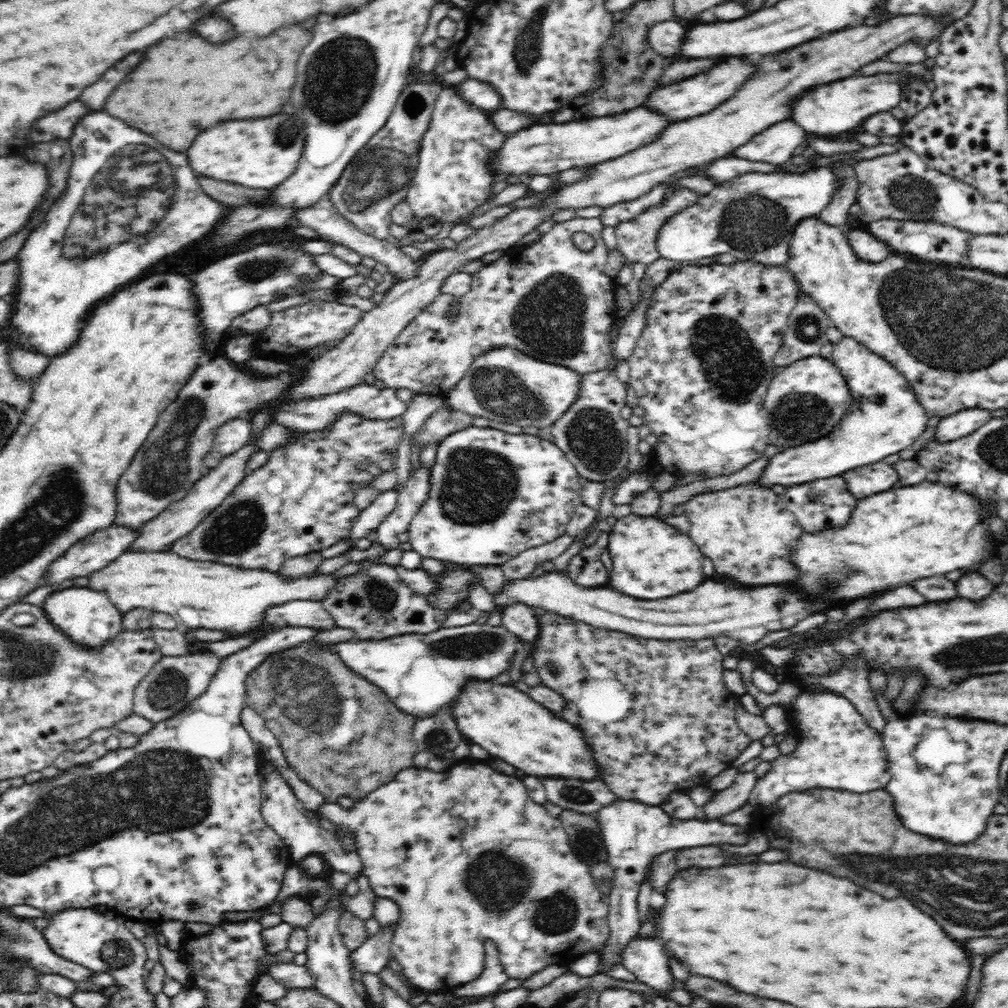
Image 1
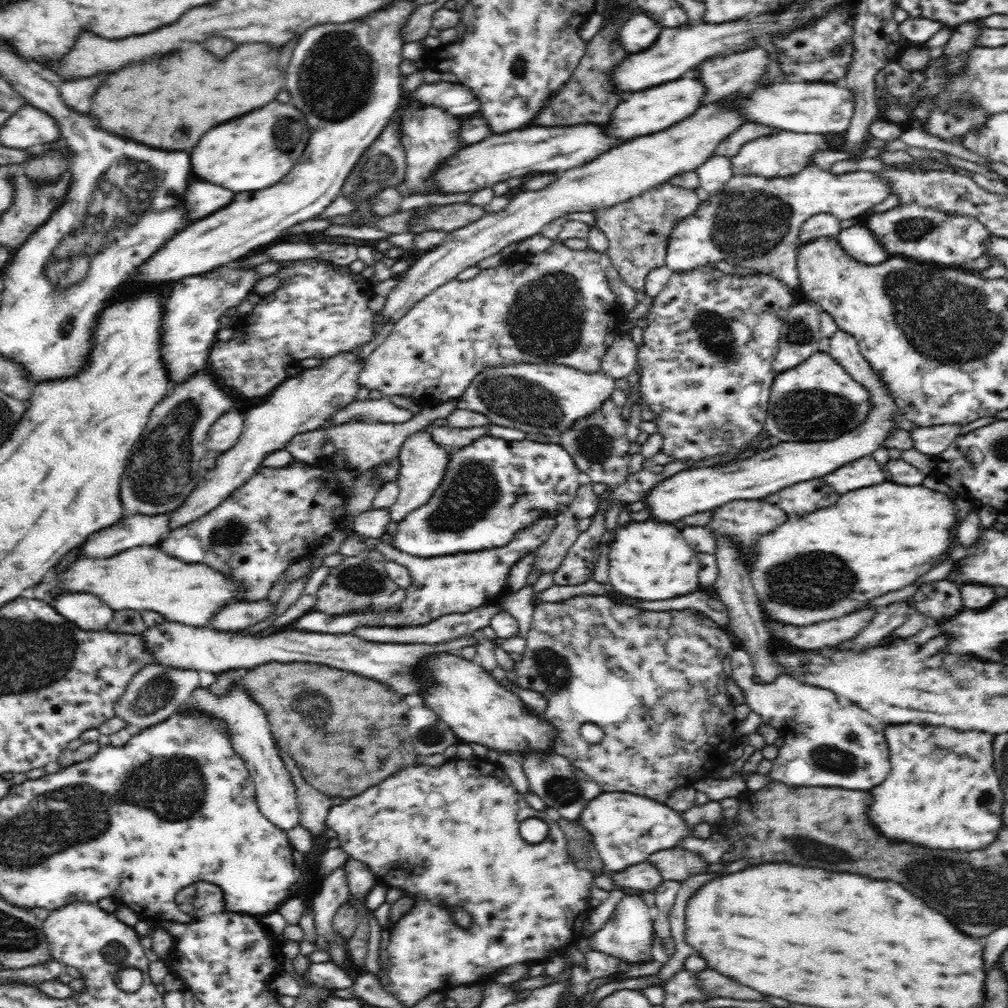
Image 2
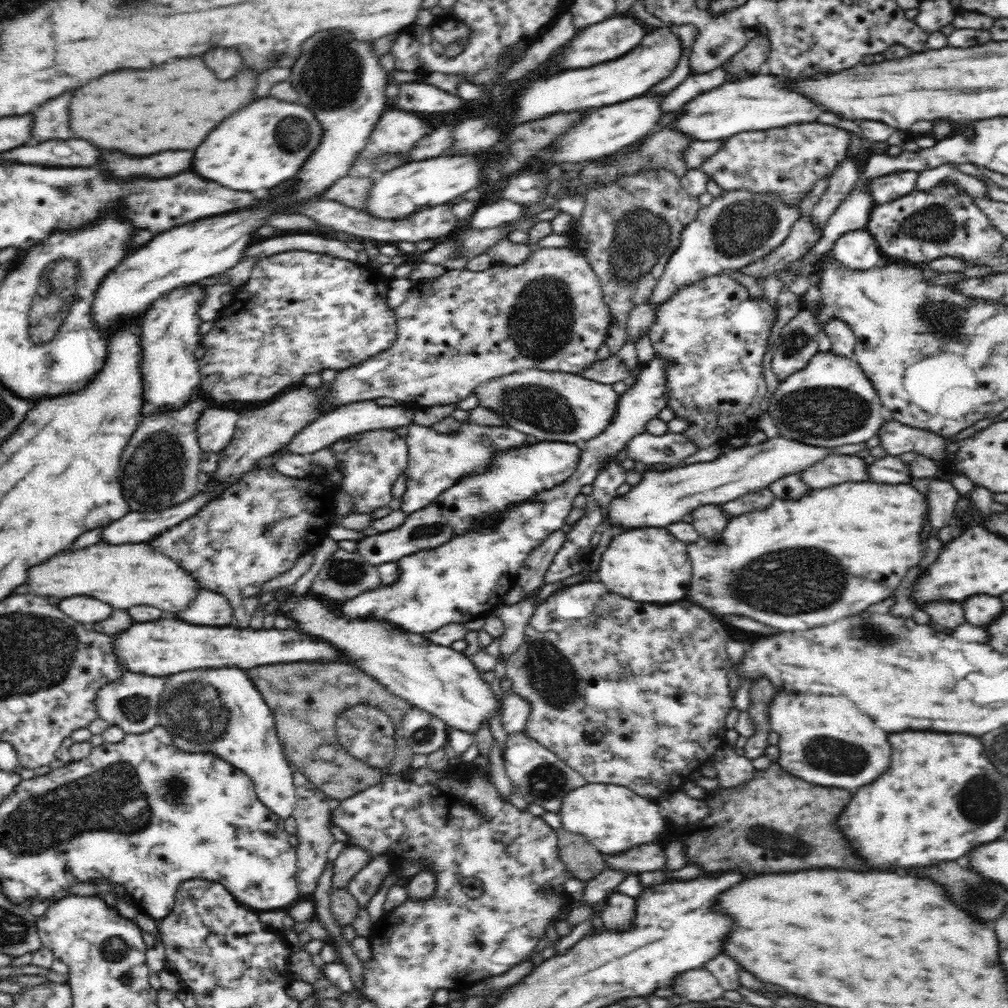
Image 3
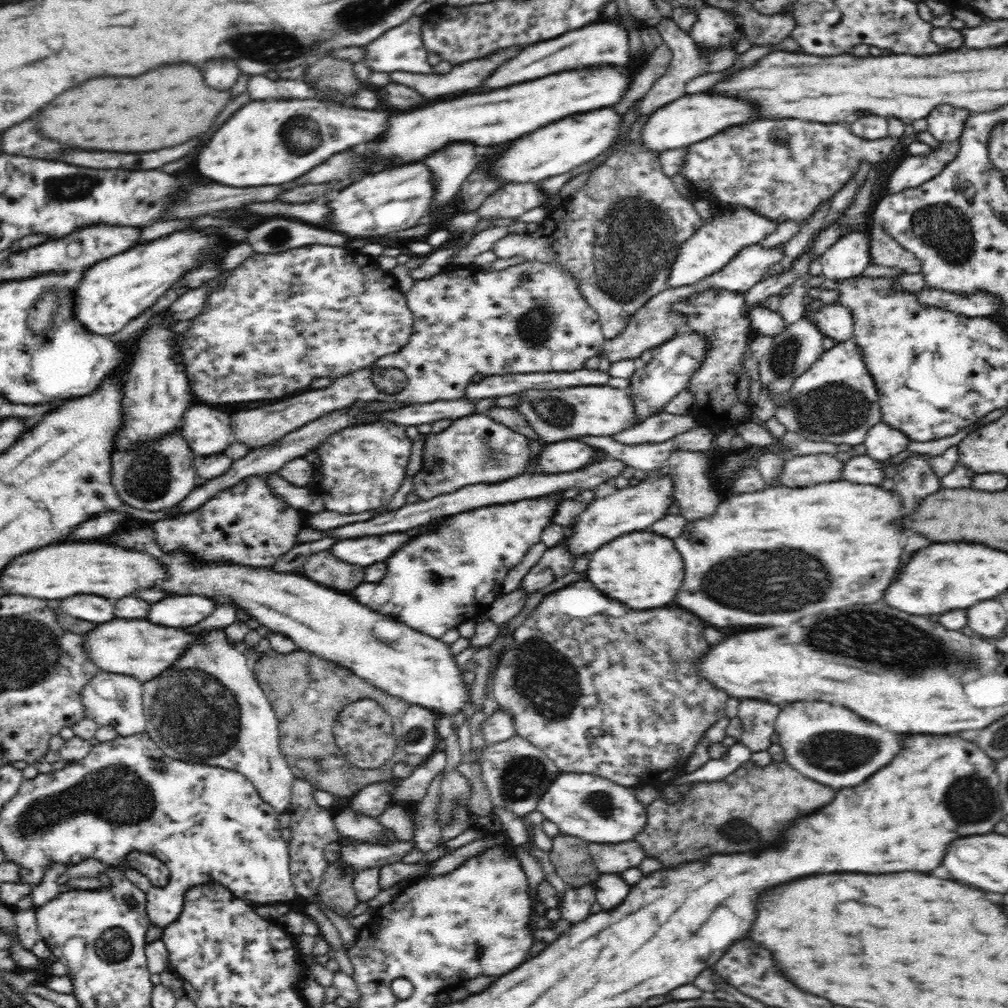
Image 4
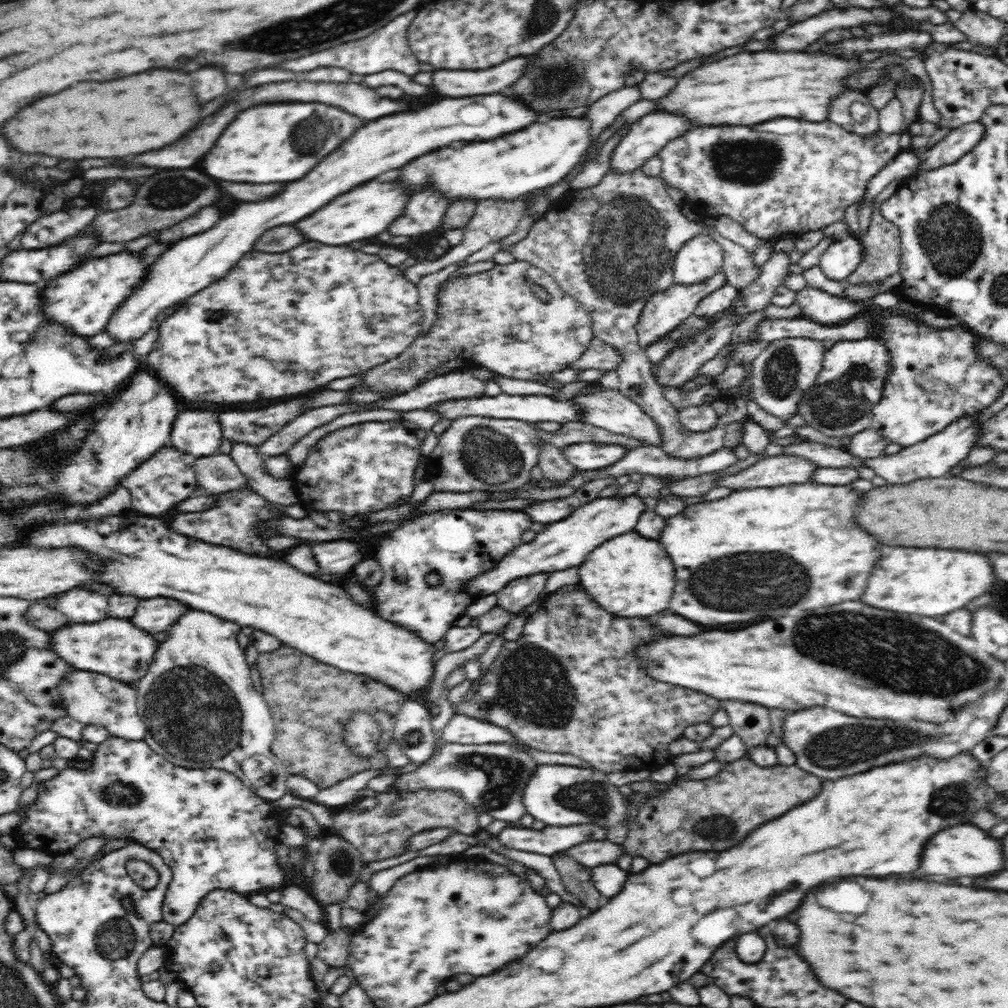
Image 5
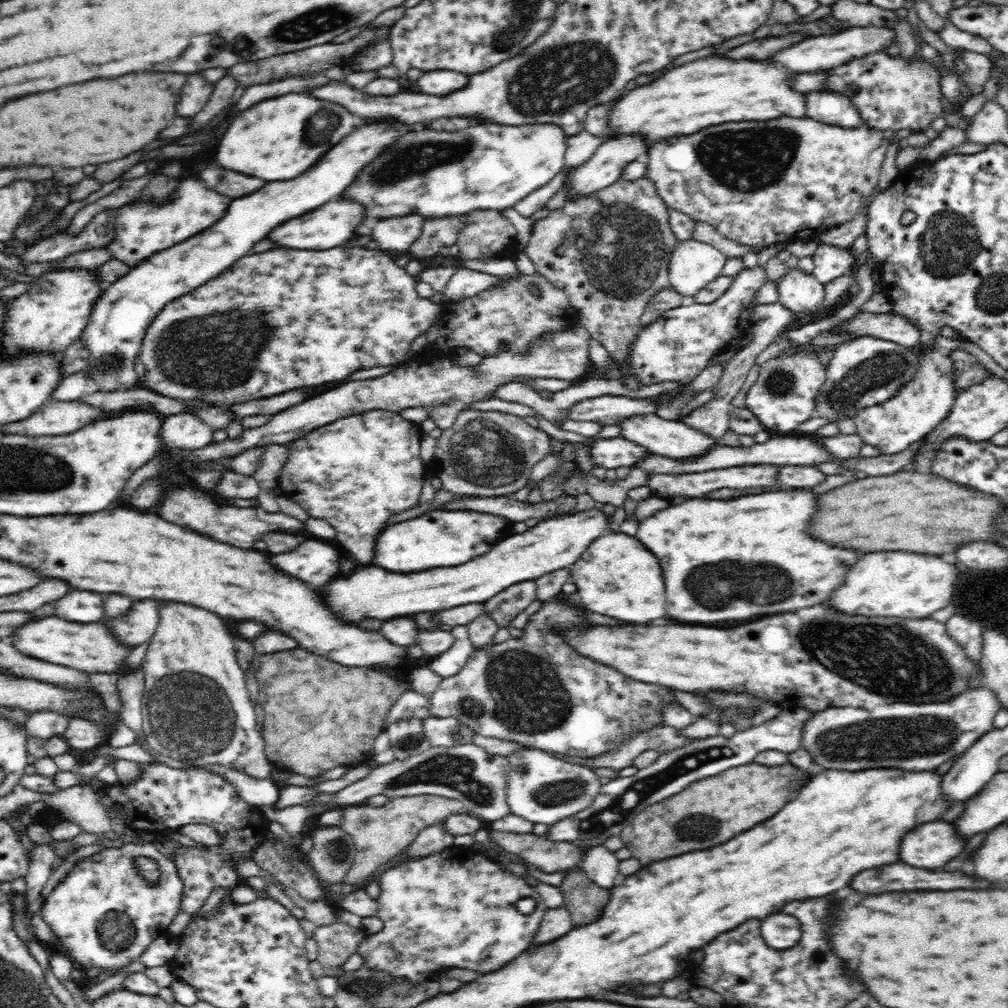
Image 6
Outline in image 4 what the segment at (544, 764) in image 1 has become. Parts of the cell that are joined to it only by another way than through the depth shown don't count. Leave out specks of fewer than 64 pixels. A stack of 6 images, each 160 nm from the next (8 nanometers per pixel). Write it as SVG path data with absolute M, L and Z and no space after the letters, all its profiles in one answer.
M122 528L122 534L112 534L106 538L110 544L118 544L124 548L148 552L158 562L162 562L170 574L168 582L164 582L166 592L176 594L204 594L220 604L238 604L242 610L246 610L252 618L258 620L260 626L266 627L273 633L280 632L288 638L292 638L302 650L318 654L320 658L326 658L330 662L338 662L344 668L350 668L357 677L368 681L384 693L396 697L409 705L424 707L437 715L447 714L453 717L465 711L464 708L472 705L470 687L464 683L463 673L452 655L450 646L420 632L410 629L406 624L393 619L388 615L376 614L370 608L362 606L352 598L351 594L340 593L336 590L322 586L301 573L278 573L270 568L256 569L240 565L198 564L188 554L162 554L162 550L156 544L156 534L150 528Z

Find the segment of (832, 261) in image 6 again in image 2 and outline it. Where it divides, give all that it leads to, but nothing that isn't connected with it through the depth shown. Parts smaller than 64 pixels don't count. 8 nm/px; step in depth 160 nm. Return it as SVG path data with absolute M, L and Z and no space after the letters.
M857 224L846 225L836 234L840 246L858 262L876 265L888 260L889 252L876 240L867 227Z

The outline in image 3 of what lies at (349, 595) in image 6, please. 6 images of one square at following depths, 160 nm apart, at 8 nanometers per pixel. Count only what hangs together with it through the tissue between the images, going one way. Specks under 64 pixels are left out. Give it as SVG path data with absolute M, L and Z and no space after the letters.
M773 437L763 442L751 441L738 448L731 448L721 457L709 462L692 465L673 465L670 469L658 471L643 470L640 483L633 486L624 496L612 499L607 518L613 524L627 528L648 526L664 527L682 521L686 514L698 506L720 506L734 501L745 494L752 494L769 486L781 478L802 474L824 457L833 454L832 448L802 444L784 437Z

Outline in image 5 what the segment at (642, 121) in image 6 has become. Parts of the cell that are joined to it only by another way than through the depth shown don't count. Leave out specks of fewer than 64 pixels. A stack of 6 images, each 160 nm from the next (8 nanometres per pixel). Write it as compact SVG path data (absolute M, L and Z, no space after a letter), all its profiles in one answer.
M770 50L770 51L756 51L756 52L746 52L742 51L741 53L737 53L733 56L726 57L724 59L718 60L716 62L708 63L702 65L688 74L679 78L678 85L665 97L660 98L657 100L657 107L655 110L671 110L671 112L681 112L686 116L689 116L691 120L693 120L693 124L695 126L718 126L720 124L728 124L728 125L738 125L742 124L742 126L752 126L752 124L760 124L760 122L768 122L768 120L772 120L772 118L804 118L804 121L808 122L824 122L825 120L829 119L829 112L828 108L831 105L832 101L835 101L840 95L847 93L848 91L856 91L856 93L864 93L868 94L870 90L874 87L884 85L887 82L893 83L893 92L894 96L896 96L895 92L900 89L911 85L912 83L922 84L917 76L909 74L906 69L903 70L903 76L899 80L894 80L891 78L891 71L896 67L903 66L901 63L890 62L890 64L886 64L884 68L882 68L882 72L880 72L880 76L878 76L878 80L874 82L874 84L870 84L870 86L851 86L847 80L852 75L857 75L861 73L865 66L869 62L864 62L859 58L852 58L852 60L846 60L845 58L838 58L837 56L832 56L824 53L814 53L808 50L798 51L798 50L786 50L782 52L781 50Z

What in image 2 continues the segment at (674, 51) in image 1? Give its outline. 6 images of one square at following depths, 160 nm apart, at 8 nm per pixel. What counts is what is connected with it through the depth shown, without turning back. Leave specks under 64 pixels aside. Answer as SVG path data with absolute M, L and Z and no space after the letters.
M632 14L621 26L616 43L622 53L637 53L650 48L666 27L646 14Z

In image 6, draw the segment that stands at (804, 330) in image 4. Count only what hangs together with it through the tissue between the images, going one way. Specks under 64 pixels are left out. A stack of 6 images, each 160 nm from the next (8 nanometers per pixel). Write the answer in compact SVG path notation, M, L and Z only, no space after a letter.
M790 342L778 356L761 364L757 380L747 392L747 408L772 434L793 434L795 429L815 415L814 398L826 380L826 366L818 357L813 344Z

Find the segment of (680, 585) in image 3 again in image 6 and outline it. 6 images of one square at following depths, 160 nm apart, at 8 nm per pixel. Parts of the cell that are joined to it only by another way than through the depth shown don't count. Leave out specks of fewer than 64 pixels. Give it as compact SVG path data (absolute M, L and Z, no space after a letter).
M610 532L592 542L580 557L568 567L578 598L592 612L612 616L626 622L646 624L666 616L666 584L658 558L629 534Z

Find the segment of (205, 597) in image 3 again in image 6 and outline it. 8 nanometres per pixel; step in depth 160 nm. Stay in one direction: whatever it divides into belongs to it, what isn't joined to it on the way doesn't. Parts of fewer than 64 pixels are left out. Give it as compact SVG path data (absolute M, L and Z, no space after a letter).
M144 600L144 602L134 602L132 610L126 616L108 620L108 626L122 640L122 644L134 648L152 638L158 622L160 614L156 600Z

